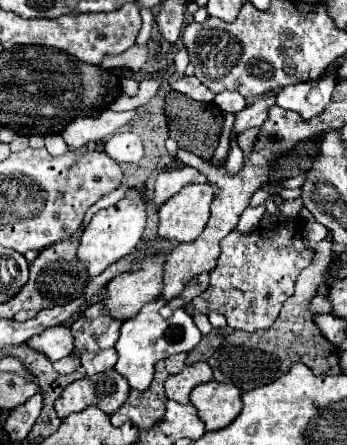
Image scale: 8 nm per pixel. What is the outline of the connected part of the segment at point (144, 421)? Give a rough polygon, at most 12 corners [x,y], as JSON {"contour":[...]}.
{"contour":[[165,362],[145,392],[131,390],[111,416],[113,426],[149,428],[165,414]]}

